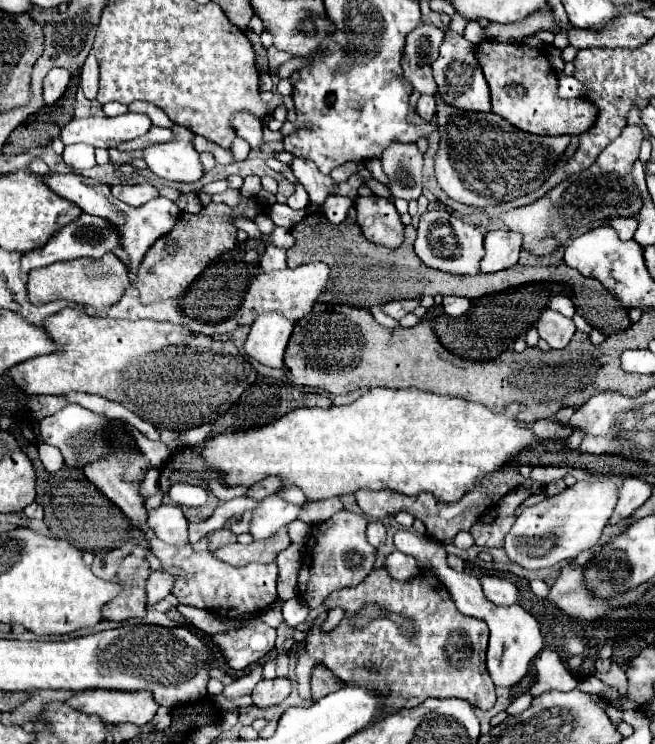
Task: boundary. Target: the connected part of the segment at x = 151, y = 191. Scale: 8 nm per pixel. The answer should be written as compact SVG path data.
M117 184L117 186L113 186L113 190L117 190L117 198L121 198L123 202L127 202L131 206L143 206L145 202L159 196L157 188L151 184L141 184L141 186Z

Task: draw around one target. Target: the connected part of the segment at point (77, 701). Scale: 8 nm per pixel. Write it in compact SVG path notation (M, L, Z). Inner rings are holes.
M77 692L67 702L83 714L93 714L105 724L147 724L157 712L149 692Z

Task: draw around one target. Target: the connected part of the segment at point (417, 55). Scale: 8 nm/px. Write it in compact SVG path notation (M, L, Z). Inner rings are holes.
M427 24L417 26L407 36L407 46L401 60L403 76L413 86L413 90L421 94L437 92L437 84L431 74L431 64L439 56L439 46L443 36L445 36L443 30L435 26L427 26Z

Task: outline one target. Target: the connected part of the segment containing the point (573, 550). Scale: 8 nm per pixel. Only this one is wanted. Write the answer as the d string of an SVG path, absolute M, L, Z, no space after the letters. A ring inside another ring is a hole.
M587 472L587 478L577 480L575 486L569 486L555 496L545 496L535 506L525 508L505 536L505 552L509 560L521 568L539 570L551 568L563 560L573 560L581 552L593 548L617 506L619 482L623 478L625 476Z

